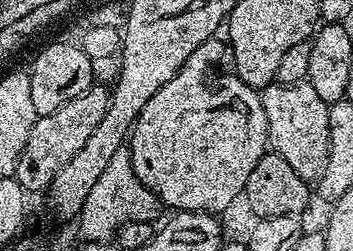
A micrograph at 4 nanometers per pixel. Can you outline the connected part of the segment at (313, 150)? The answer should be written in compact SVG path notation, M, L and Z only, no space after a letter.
M273 87L264 94L263 100L269 123L269 143L272 152L287 162L304 181L313 183L325 177L330 164L329 142L330 106L308 87L302 89L277 89Z

